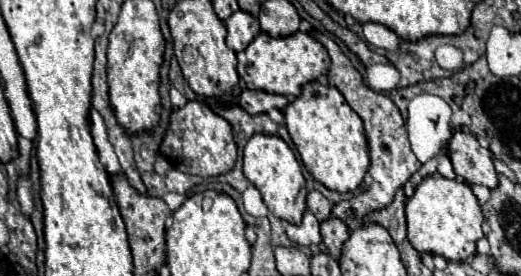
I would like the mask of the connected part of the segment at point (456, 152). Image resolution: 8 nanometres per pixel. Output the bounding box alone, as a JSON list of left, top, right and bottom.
[448,131,498,189]

